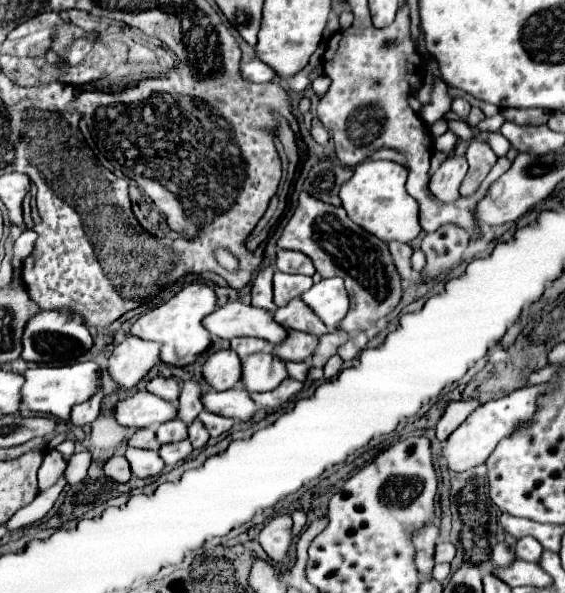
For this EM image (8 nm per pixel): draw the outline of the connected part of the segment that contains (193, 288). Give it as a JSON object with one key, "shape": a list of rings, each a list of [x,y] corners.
{"shape":[[[189,284],[183,290],[179,290],[173,298],[169,298],[165,304],[147,312],[145,316],[141,316],[133,324],[131,336],[145,338],[145,340],[151,340],[151,342],[159,342],[161,344],[159,360],[169,364],[169,366],[193,364],[197,360],[197,356],[201,352],[205,352],[211,344],[211,334],[201,326],[201,320],[205,318],[205,314],[213,312],[215,302],[217,302],[217,298],[215,298],[215,292],[213,292],[211,286]]]}

